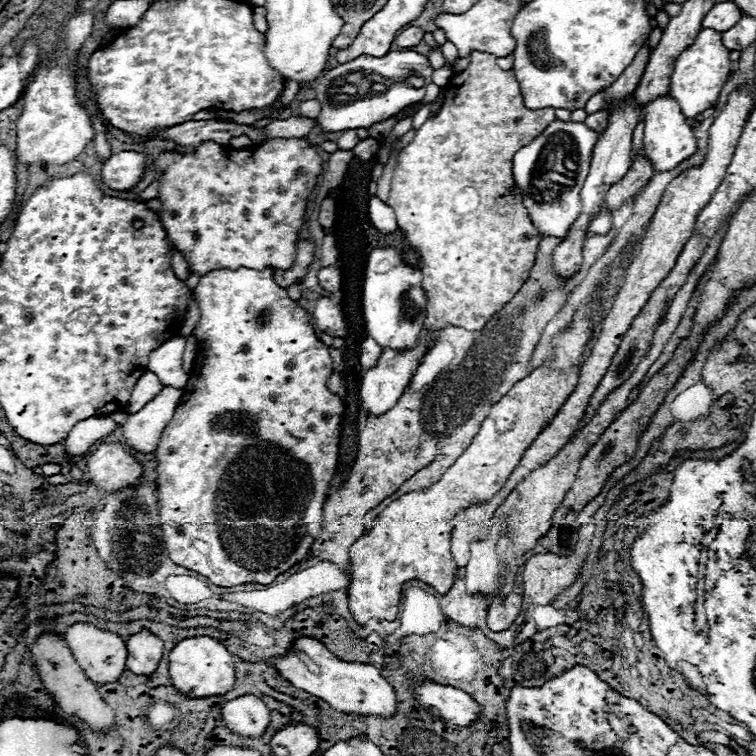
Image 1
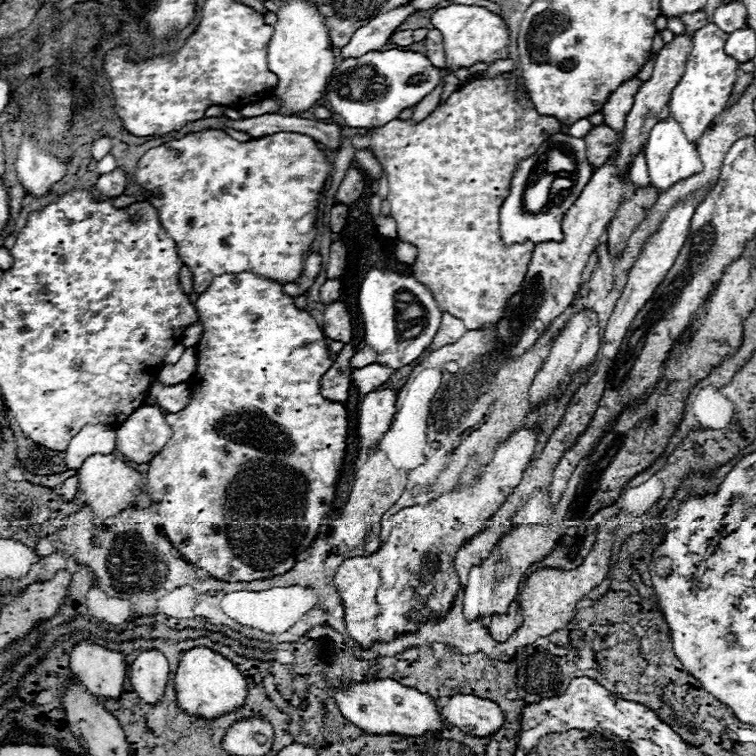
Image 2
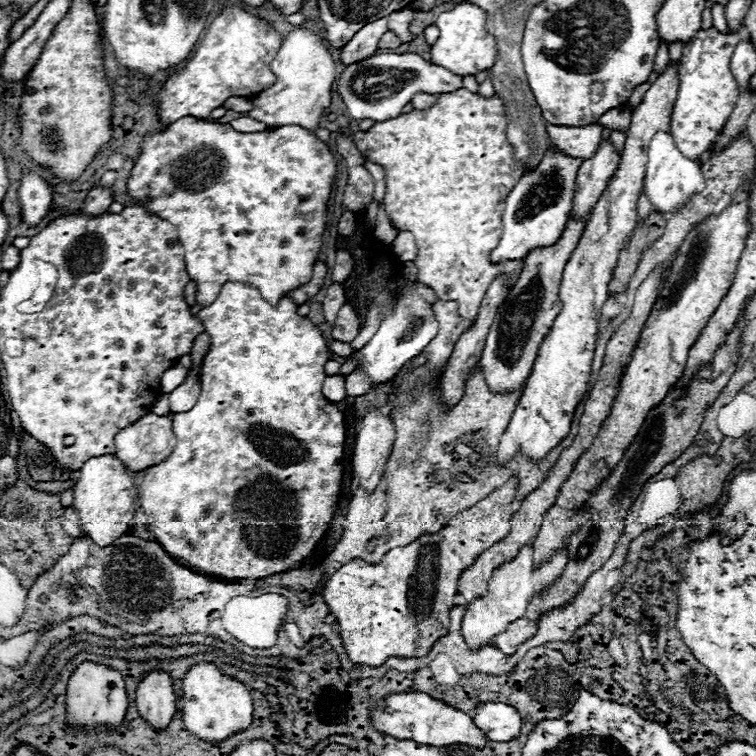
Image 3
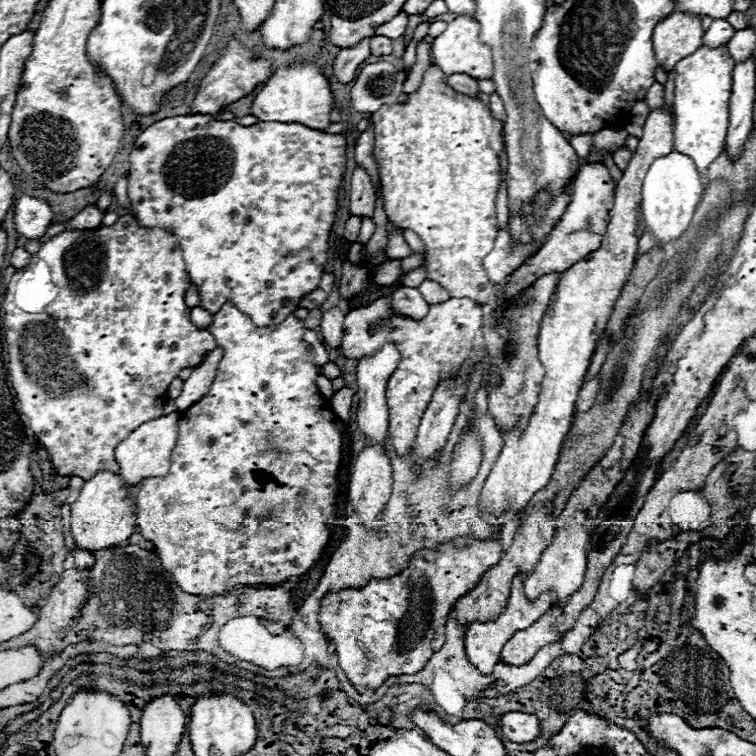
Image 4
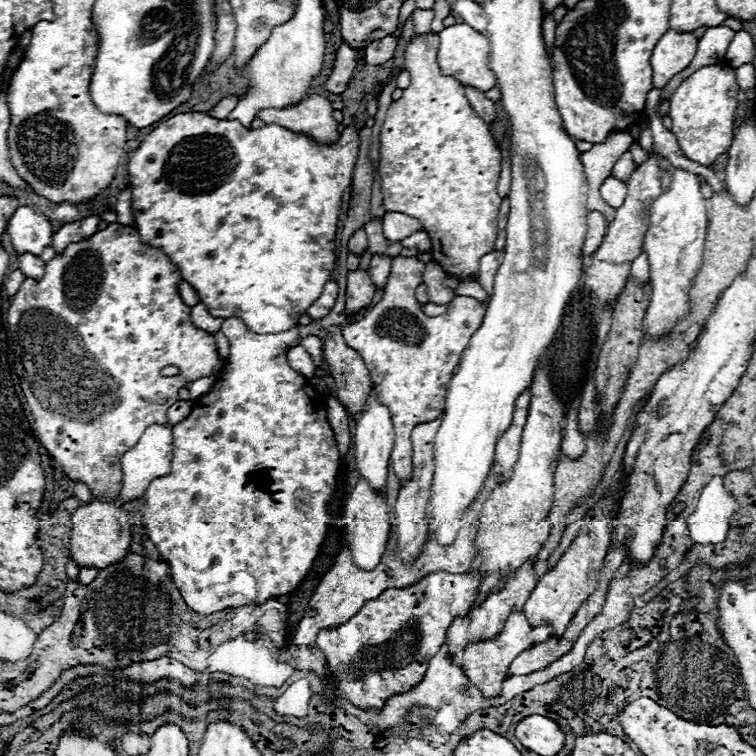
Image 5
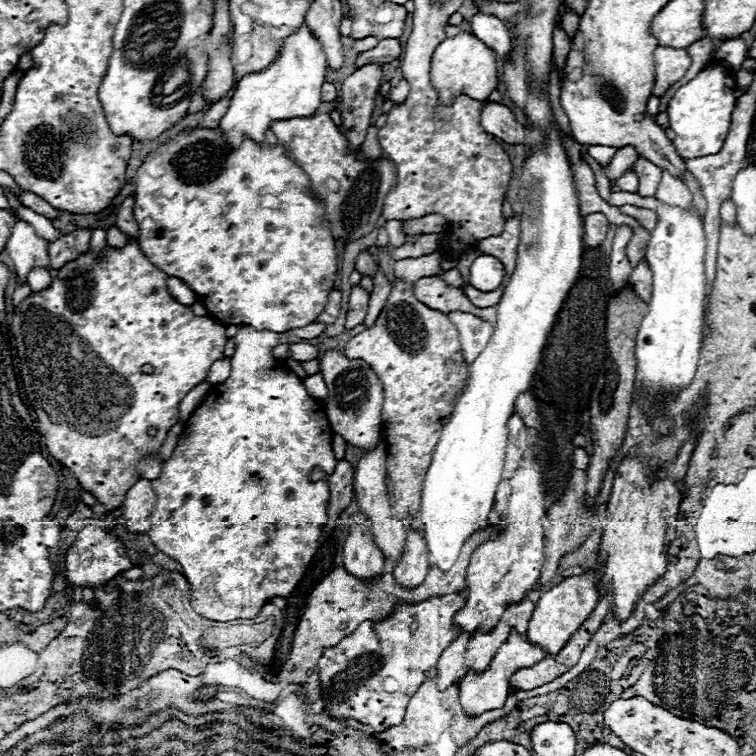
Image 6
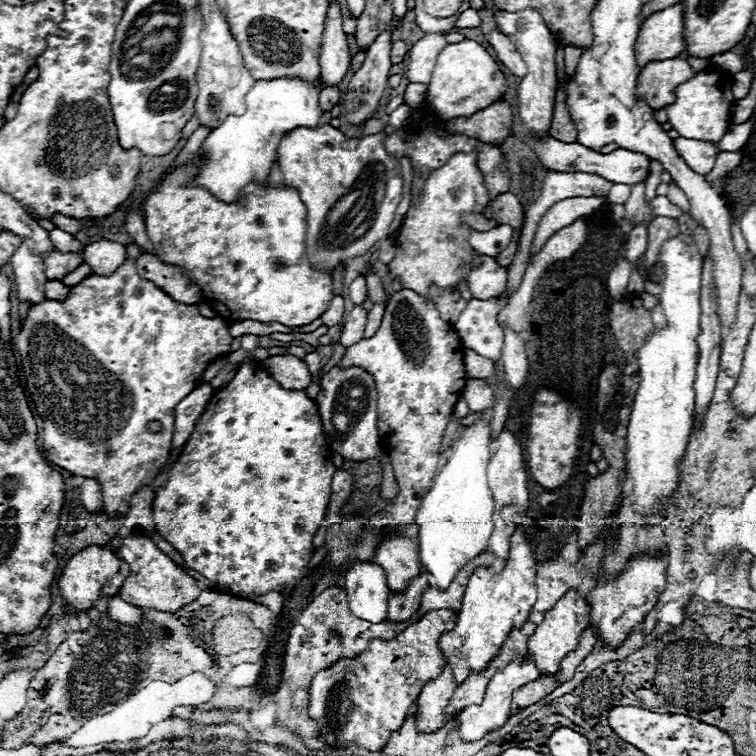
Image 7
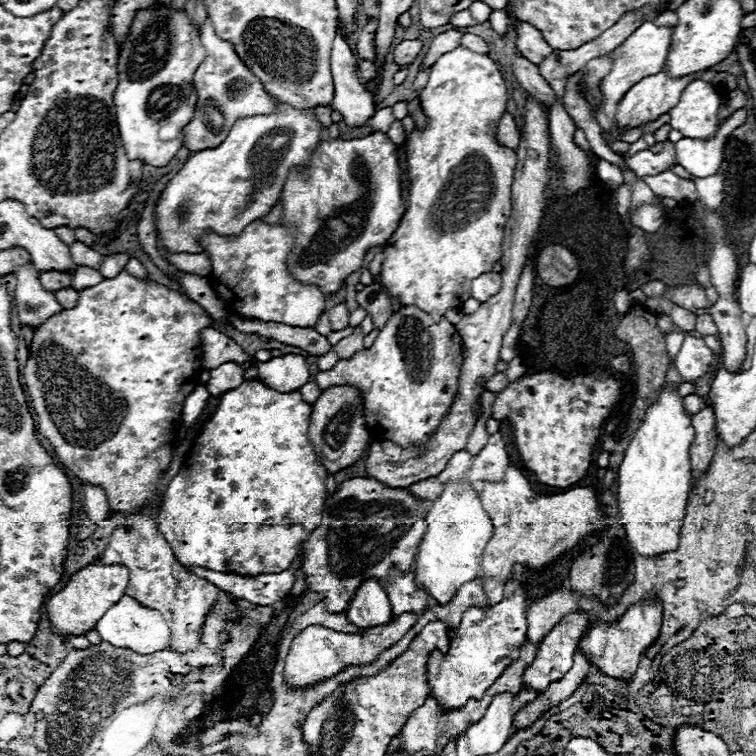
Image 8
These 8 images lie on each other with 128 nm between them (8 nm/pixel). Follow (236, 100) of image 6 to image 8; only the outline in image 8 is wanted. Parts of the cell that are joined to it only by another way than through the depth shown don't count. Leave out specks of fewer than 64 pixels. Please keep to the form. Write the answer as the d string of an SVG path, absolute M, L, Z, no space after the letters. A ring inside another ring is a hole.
M278 102L278 110L280 110L278 114L270 114L270 116L250 116L250 118L246 118L246 120L234 124L234 128L230 130L228 138L226 138L218 148L214 148L214 150L202 150L202 152L192 154L190 160L182 166L182 170L166 184L166 188L162 190L162 194L160 194L158 202L156 202L156 212L154 212L154 214L156 214L158 240L162 242L162 246L164 246L168 252L172 252L172 254L178 254L178 252L200 254L200 252L204 250L204 246L200 246L198 240L200 240L208 230L212 230L212 232L216 232L216 234L220 234L220 236L238 236L238 234L242 234L242 230L244 230L248 224L252 224L254 220L264 218L264 216L272 210L272 206L278 204L278 200L280 200L280 196L282 196L282 190L284 190L284 184L286 184L286 180L288 180L290 170L292 170L294 166L308 166L308 164L310 164L310 156L312 156L312 152L316 150L316 146L318 146L318 142L320 142L320 122L314 118L312 110L296 110L296 108L290 108L290 106L282 104L282 102Z

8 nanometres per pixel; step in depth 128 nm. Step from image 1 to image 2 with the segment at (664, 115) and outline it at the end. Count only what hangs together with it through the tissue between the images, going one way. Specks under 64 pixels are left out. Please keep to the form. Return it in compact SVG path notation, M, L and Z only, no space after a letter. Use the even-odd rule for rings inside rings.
M666 118L664 122L658 122L652 132L650 138L646 142L646 164L648 164L648 174L650 174L650 184L658 190L658 192L666 192L670 186L674 186L676 182L698 174L704 170L698 150L694 144L690 144L684 136L684 132L680 130L680 124L674 118Z

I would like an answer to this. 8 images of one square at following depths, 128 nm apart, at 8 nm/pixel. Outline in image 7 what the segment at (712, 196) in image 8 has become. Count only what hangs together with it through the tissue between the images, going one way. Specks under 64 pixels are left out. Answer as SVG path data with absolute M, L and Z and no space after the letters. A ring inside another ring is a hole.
M742 151L737 152L720 152L720 156L716 159L714 169L709 175L705 176L705 180L711 185L714 180L722 178L725 174L728 174L730 170L734 170L738 164L740 164L740 158L742 158Z

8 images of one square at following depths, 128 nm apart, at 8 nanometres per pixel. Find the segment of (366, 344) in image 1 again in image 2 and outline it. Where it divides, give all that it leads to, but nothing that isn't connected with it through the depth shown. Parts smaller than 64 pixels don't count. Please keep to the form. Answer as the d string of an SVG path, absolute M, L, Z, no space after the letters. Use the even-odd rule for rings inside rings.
M364 346L362 350L358 350L352 358L350 358L350 366L352 368L364 368L368 364L374 364L376 362L376 354L370 346Z

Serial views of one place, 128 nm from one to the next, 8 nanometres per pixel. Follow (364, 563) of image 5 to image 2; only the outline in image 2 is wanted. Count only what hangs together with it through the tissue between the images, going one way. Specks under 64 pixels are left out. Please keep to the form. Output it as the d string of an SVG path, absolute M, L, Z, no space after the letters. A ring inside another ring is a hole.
M372 390L364 396L358 408L358 438L360 448L376 448L384 434L390 430L392 418L396 414L396 392Z

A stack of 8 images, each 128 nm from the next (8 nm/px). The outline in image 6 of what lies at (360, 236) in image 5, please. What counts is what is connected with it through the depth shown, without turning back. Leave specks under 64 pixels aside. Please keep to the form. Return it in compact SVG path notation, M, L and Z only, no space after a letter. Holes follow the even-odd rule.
M362 252L360 256L358 256L358 262L356 262L356 270L360 272L360 274L366 274L366 276L370 276L370 278L374 278L374 274L376 274L376 262L374 262L374 258L368 254L368 252Z

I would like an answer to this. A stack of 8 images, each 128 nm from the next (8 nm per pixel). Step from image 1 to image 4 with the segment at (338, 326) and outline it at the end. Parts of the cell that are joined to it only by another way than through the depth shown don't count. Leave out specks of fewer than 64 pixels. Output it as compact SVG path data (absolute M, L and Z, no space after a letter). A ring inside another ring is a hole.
M382 296L372 306L352 310L344 318L342 352L346 358L360 360L362 356L376 354L386 342L396 344L400 350L400 362L386 382L386 398L390 408L390 442L398 456L410 452L416 438L416 428L434 390L440 382L448 380L452 374L460 372L462 362L468 358L476 336L482 332L484 312L470 298L450 298L436 304L433 320L412 320L392 312L392 298Z

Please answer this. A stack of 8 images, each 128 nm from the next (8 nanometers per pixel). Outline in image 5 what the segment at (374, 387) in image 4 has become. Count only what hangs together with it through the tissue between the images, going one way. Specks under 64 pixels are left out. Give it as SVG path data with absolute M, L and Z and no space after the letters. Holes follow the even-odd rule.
M372 392L370 402L368 402L368 412L358 420L356 424L356 434L354 434L354 450L356 450L356 470L358 476L366 478L368 484L376 492L386 490L386 480L388 480L388 464L390 464L390 452L394 444L394 430L392 430L392 420L388 414L388 408L378 404L376 394Z

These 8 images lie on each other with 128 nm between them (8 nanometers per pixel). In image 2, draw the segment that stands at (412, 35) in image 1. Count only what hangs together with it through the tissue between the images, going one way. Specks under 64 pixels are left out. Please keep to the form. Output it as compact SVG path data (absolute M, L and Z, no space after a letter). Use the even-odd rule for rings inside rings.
M412 30L394 32L394 34L390 36L390 42L396 44L396 46L408 46L408 44L412 44L412 42L414 42L414 40L412 40Z

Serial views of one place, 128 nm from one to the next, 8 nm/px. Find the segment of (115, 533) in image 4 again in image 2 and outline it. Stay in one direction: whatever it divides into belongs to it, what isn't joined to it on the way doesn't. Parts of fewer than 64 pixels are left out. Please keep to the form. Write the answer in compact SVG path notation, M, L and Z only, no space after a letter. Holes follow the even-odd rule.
M94 454L86 458L78 470L78 478L78 490L84 494L86 504L92 508L98 526L110 526L122 510L130 508L142 486L142 476L124 460L118 460L114 454Z

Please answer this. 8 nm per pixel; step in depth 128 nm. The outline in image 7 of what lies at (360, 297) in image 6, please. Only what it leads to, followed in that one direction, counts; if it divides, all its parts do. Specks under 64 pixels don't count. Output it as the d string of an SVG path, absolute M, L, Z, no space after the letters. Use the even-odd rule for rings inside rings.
M356 306L344 318L344 332L340 336L340 344L348 348L350 344L360 342L364 338L364 324L366 324L366 310L362 306Z

